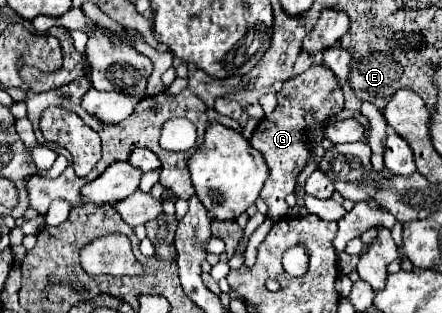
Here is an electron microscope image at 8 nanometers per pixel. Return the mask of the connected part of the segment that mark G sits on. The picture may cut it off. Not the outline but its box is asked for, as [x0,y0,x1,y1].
[251,64,343,220]

